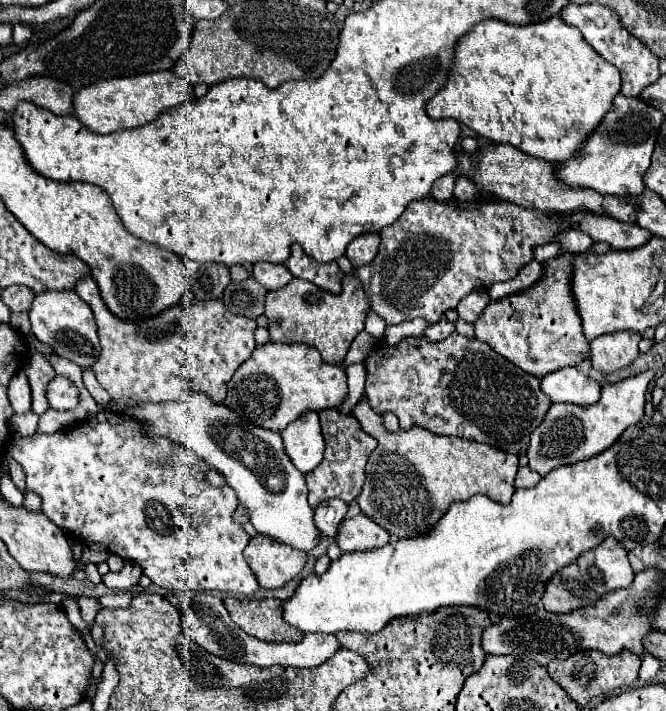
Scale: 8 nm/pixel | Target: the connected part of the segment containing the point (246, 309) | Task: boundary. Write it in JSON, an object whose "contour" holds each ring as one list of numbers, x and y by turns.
{"contour":[[247,278,243,282,231,282,223,292,223,304,229,312,237,316,247,316,257,320,263,314,267,290,257,284,255,278]]}

